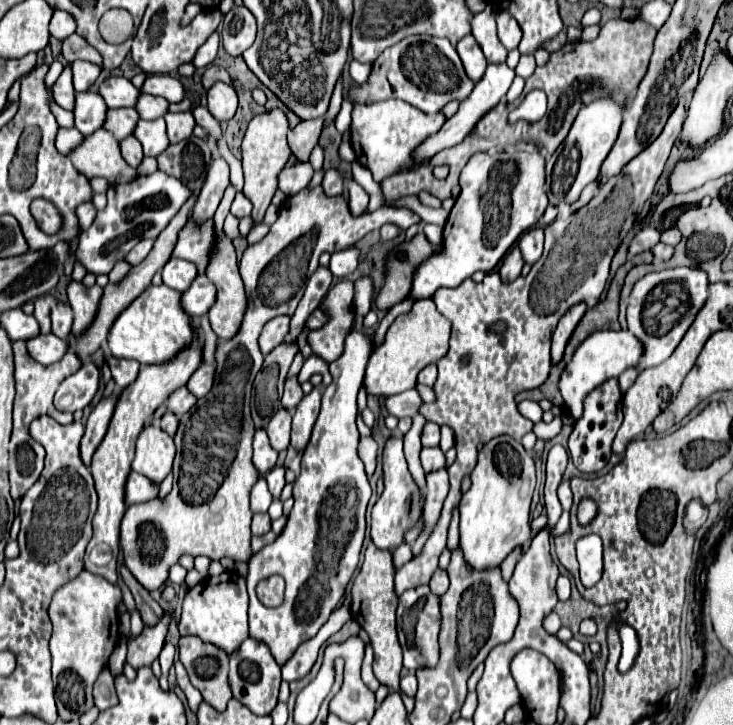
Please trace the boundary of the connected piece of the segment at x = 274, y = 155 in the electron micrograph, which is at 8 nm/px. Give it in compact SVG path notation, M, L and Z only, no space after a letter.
M271 108L269 112L257 114L251 122L249 128L245 132L243 138L243 172L245 172L245 186L243 186L243 194L251 200L253 204L253 220L255 224L259 224L265 216L267 206L271 204L271 198L277 190L277 180L279 180L279 172L287 166L289 158L293 156L289 142L287 142L287 134L289 134L289 120L285 116L283 110L279 108Z

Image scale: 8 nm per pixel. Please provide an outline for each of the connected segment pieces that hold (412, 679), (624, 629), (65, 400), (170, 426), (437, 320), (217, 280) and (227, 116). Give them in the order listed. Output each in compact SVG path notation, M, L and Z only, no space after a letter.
M409 672L405 678L401 678L401 690L409 698L415 698L415 692L417 692L417 676L413 672Z
M619 624L619 636L621 636L623 652L629 652L629 656L637 658L637 654L639 654L639 636L637 636L637 632L627 624Z
M93 362L65 378L55 394L55 408L61 412L77 412L91 404L99 390L99 368Z
M167 412L163 418L161 418L161 428L169 434L169 436L175 436L177 428L179 428L179 418L171 412Z
M417 300L411 312L395 318L391 328L387 330L383 346L379 346L367 364L365 386L369 394L375 396L393 396L401 394L409 388L415 388L417 374L427 364L437 364L439 356L447 354L447 340L451 338L451 322L445 320L441 312L437 312L433 300Z
M231 184L225 190L225 196L215 212L215 230L217 230L217 248L215 254L211 256L211 262L207 266L207 276L209 280L217 286L217 302L213 304L213 308L209 310L209 320L211 320L211 328L213 332L221 338L221 340L231 340L231 336L235 336L235 332L239 332L239 324L243 322L243 312L247 310L247 294L243 288L243 280L239 276L239 266L237 266L237 258L235 258L235 250L231 240L223 234L223 220L229 214L229 206L233 202L237 194L237 188Z
M217 82L211 90L207 90L207 108L215 120L231 120L237 110L237 94L233 86Z

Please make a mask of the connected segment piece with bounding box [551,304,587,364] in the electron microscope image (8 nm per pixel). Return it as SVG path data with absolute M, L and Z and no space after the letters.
M577 304L573 308L569 308L569 312L559 320L555 332L553 332L553 346L551 346L551 364L559 364L559 360L563 358L567 340L571 338L571 332L575 330L575 326L579 324L579 320L583 318L587 306L585 304Z

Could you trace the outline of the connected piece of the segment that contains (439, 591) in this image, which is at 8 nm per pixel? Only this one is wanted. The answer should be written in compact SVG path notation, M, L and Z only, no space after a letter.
M437 570L433 576L431 576L431 582L429 582L431 590L437 594L437 596L443 596L449 588L449 580L447 580L447 570Z

